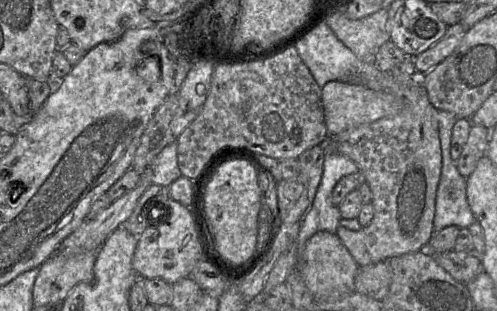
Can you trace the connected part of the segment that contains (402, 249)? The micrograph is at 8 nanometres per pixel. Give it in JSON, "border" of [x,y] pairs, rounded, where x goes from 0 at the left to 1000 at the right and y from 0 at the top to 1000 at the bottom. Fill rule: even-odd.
{"border":[[[775,232],[773,251],[761,257],[704,254],[694,264],[732,273],[753,293],[771,293],[809,312],[813,347],[795,373],[775,376],[748,395],[704,412],[676,437],[664,437],[674,450],[678,486],[720,534],[728,585],[736,585],[746,608],[746,656],[753,669],[751,704],[738,727],[710,743],[684,723],[674,752],[724,859],[757,849],[809,817],[857,804],[873,749],[875,646],[889,543],[881,354],[867,334],[853,273],[835,267],[827,251],[819,264],[799,264],[785,232]]]}

